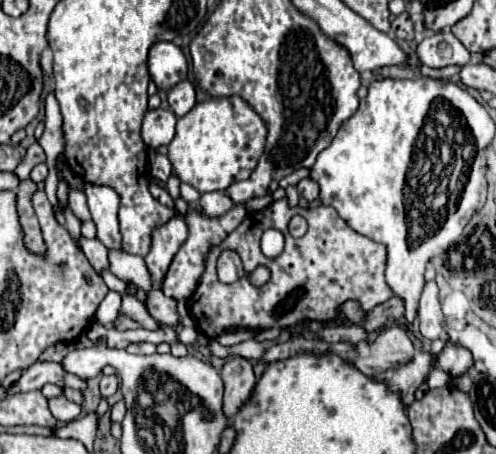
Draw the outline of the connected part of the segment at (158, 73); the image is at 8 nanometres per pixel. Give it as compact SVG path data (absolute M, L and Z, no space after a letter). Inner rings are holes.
M160 41L150 47L148 69L150 69L150 77L156 83L156 87L168 91L176 83L186 79L188 63L180 47L168 41Z

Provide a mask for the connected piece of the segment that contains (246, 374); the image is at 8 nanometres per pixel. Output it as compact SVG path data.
M234 357L228 359L222 367L224 381L224 413L232 419L246 401L250 401L250 393L254 393L256 375L246 359Z

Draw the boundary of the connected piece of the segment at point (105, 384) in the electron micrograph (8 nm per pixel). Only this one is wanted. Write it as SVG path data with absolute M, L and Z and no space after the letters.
M110 375L110 377L102 377L102 385L100 385L100 389L102 389L102 397L112 397L116 391L118 391L118 377L116 375Z

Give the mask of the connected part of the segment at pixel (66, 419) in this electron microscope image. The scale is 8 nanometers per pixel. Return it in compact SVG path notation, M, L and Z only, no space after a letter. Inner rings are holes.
M54 397L54 399L50 399L48 401L48 405L50 405L50 411L52 411L52 415L60 421L60 423L70 423L70 421L74 421L76 417L79 417L81 412L81 406L72 403L72 401L68 401L66 397Z

